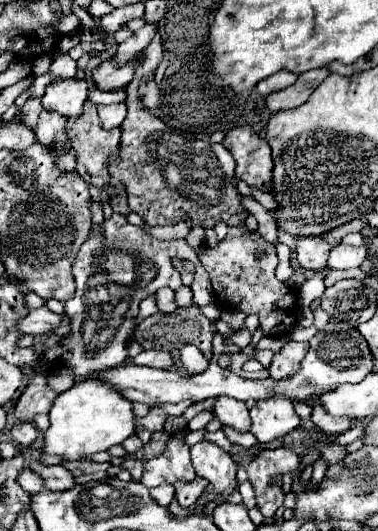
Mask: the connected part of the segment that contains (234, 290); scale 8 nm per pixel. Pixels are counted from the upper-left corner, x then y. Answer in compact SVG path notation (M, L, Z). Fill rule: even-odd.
M231 226L227 236L217 246L205 246L199 250L199 260L211 278L213 294L219 308L257 314L263 336L285 336L297 324L297 292L287 282L281 282L275 276L275 268L279 264L275 246L265 242L259 234ZM255 250L265 250L267 256L263 260L257 260Z

